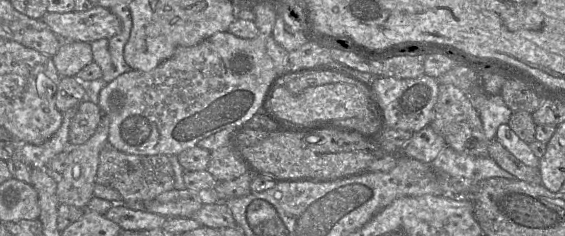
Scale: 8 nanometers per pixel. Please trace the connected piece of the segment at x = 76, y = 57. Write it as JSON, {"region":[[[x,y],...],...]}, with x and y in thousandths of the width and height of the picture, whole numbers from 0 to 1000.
{"region":[[[112,174],[92,250],[106,326],[133,326],[165,258],[161,191],[152,178]]]}

